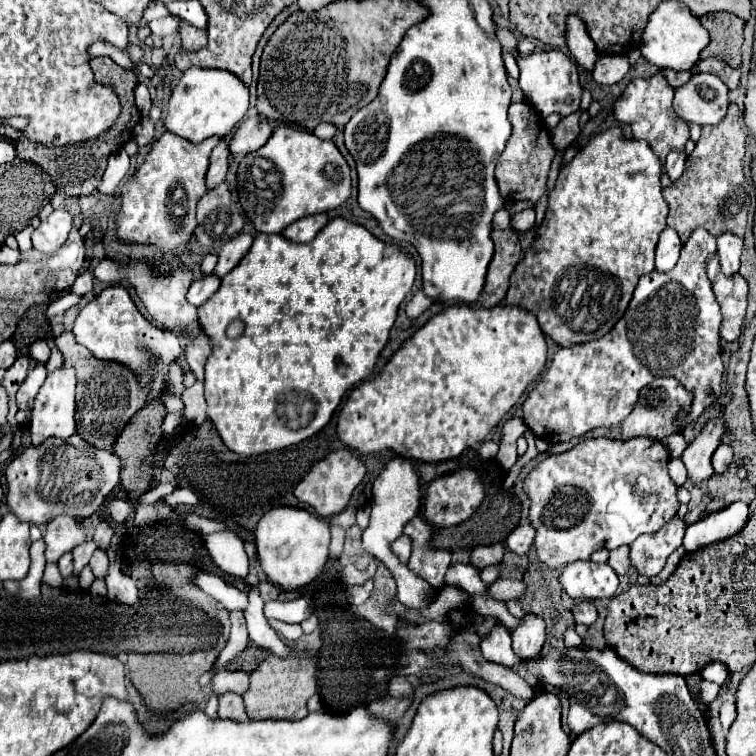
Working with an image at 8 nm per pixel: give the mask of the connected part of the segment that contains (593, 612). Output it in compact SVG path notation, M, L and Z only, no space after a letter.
M581 601L573 607L573 617L575 617L575 623L591 625L597 621L597 609L591 601Z

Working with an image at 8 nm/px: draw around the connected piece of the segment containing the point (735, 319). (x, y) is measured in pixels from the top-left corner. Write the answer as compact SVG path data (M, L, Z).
M711 259L707 265L707 277L711 281L715 299L721 307L721 339L733 343L739 339L745 311L747 311L747 281L741 275L725 277L719 269L719 259Z

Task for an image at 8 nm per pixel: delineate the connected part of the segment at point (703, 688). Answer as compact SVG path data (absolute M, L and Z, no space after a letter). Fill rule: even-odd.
M703 679L701 683L699 683L699 697L707 703L711 703L715 697L717 697L717 693L719 693L719 685L717 683L711 683L711 681L707 681L707 679Z

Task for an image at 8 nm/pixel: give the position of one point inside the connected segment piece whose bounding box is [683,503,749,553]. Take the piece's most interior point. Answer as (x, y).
(717, 526)

